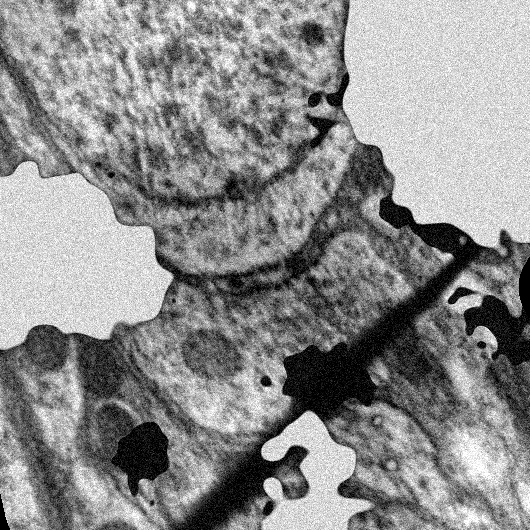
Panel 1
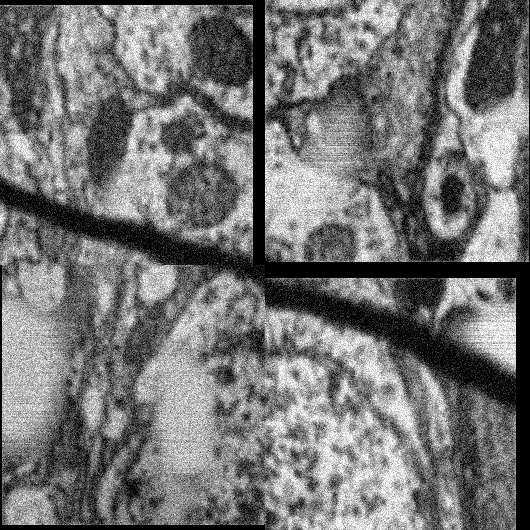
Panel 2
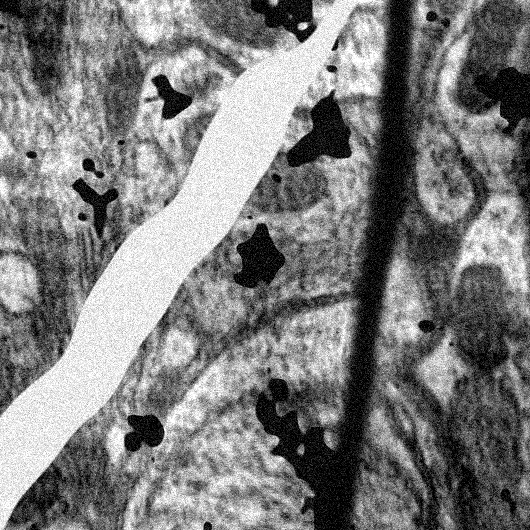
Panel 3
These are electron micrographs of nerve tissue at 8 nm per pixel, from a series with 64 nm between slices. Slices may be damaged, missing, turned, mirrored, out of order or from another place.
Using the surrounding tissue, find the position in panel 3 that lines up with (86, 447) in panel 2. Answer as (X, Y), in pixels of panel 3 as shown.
(111, 483)

